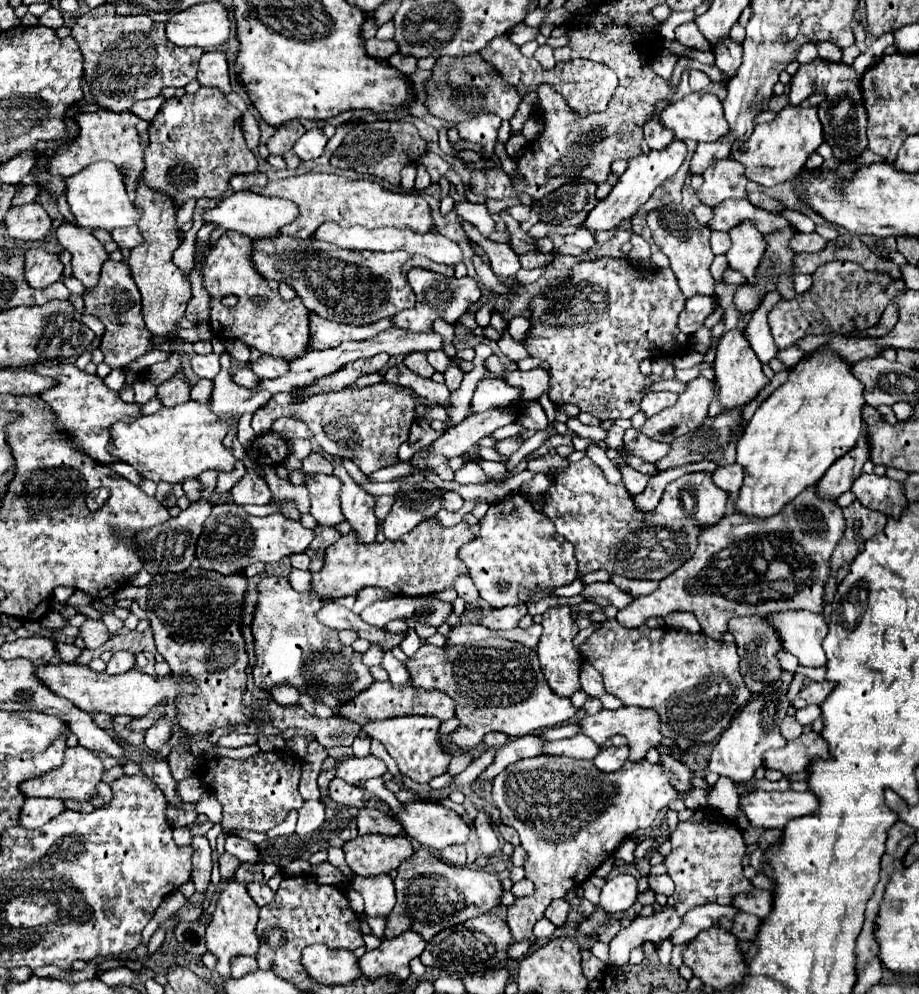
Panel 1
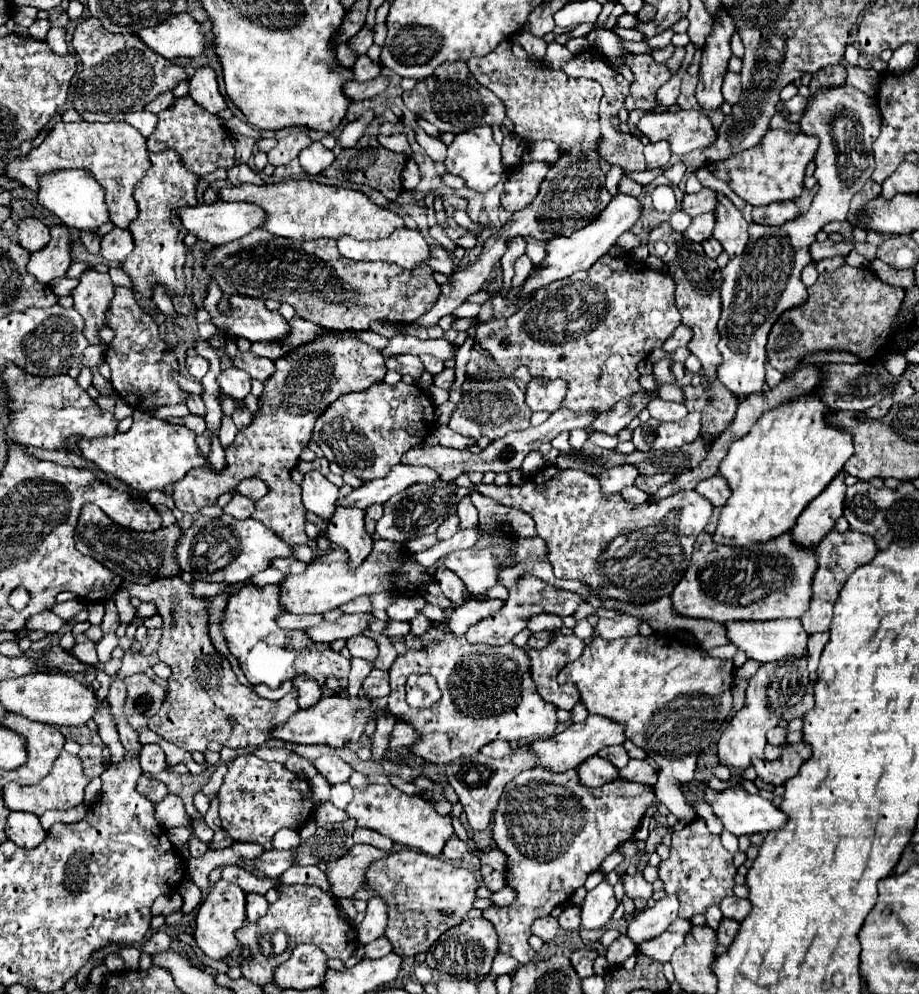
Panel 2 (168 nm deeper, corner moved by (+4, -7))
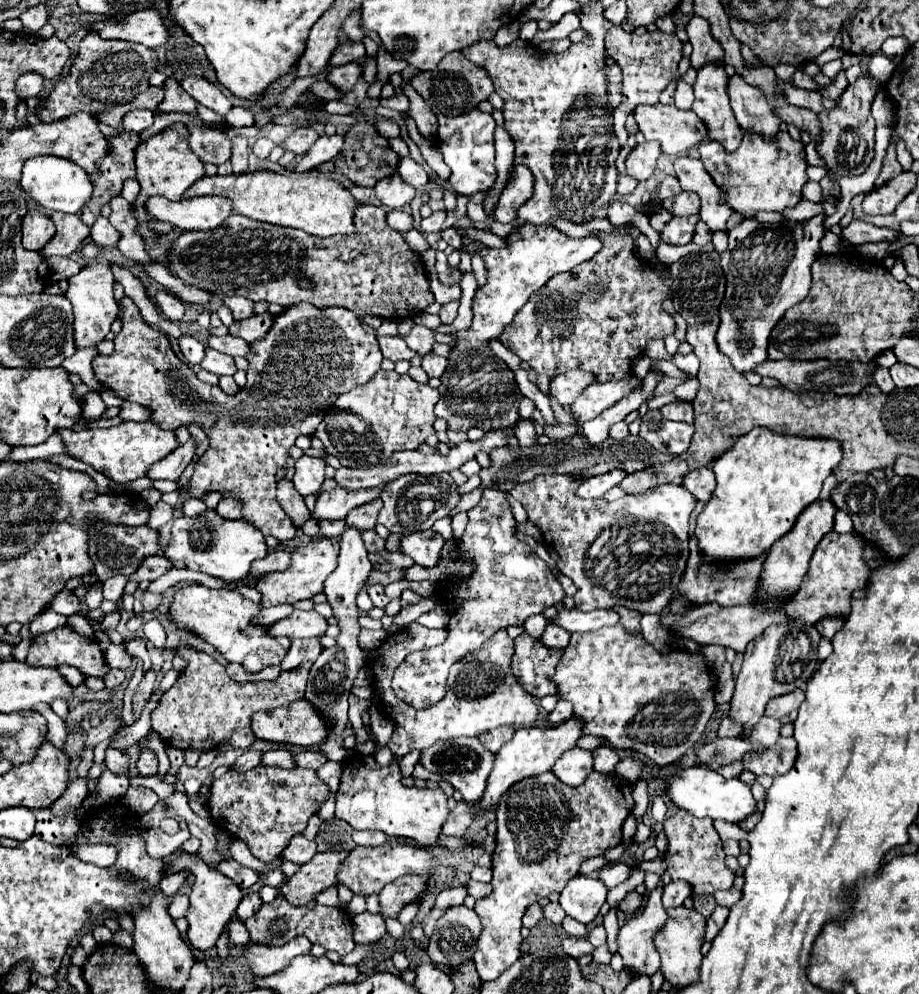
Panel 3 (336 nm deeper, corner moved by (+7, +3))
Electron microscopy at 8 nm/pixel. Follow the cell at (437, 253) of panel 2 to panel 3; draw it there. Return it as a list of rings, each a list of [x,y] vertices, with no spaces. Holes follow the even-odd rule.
[[[410,229],[410,231],[406,231],[406,233],[404,233],[404,239],[406,239],[406,243],[410,245],[410,249],[416,251],[416,253],[424,253],[426,249],[430,249],[428,241],[424,239],[424,235],[422,235],[418,229]]]

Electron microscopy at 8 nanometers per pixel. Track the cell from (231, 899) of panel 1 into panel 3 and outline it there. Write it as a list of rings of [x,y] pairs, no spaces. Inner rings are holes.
[[[200,859],[190,865],[190,871],[194,873],[194,885],[192,885],[192,893],[190,893],[190,907],[186,911],[186,921],[188,921],[186,935],[194,949],[208,951],[216,945],[224,925],[234,915],[234,911],[242,899],[242,891],[234,881],[228,881],[228,877],[224,877],[220,871],[206,867]]]

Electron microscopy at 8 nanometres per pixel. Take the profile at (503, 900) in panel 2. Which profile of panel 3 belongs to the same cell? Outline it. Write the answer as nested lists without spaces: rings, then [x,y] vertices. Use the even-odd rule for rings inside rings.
[[[468,879],[466,881],[466,891],[468,895],[472,895],[474,899],[480,899],[480,897],[486,897],[488,893],[492,893],[492,885],[490,883],[478,883],[474,879]]]

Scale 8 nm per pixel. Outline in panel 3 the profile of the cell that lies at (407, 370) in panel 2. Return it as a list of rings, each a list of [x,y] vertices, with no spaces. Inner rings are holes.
[[[378,335],[378,345],[384,357],[392,359],[392,361],[402,361],[402,359],[412,359],[416,353],[412,353],[412,349],[408,349],[408,345],[404,343],[402,337],[390,337],[390,335]]]

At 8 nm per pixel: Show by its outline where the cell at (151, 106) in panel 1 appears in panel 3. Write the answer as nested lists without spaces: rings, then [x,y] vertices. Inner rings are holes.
[[[136,109],[136,111],[130,111],[130,113],[124,115],[122,125],[128,131],[142,133],[144,129],[148,129],[152,125],[152,121],[154,121],[154,113],[152,111],[148,111],[148,109]]]

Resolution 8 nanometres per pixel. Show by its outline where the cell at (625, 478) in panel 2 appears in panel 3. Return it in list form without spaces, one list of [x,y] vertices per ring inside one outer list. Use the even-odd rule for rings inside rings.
[[[614,469],[614,471],[604,473],[604,475],[596,475],[596,477],[592,477],[592,479],[586,479],[586,481],[576,489],[576,495],[578,495],[578,497],[584,497],[584,499],[602,497],[608,489],[616,487],[624,477],[626,477],[626,473],[620,471],[620,469]]]

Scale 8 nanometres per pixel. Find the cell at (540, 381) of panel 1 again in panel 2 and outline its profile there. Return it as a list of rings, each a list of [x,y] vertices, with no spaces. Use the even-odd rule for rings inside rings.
[[[531,379],[525,387],[525,403],[531,411],[557,411],[565,397],[563,379]]]

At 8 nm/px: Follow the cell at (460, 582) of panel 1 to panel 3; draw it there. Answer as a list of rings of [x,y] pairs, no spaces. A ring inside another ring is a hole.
[[[422,531],[404,535],[400,539],[400,553],[414,559],[414,563],[422,567],[434,567],[440,561],[440,549],[444,545],[444,539],[434,531]]]

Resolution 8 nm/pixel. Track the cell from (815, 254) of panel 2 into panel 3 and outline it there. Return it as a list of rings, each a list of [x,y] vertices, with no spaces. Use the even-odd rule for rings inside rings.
[[[854,219],[844,231],[842,231],[842,239],[848,239],[850,245],[860,245],[860,243],[868,243],[868,241],[894,241],[898,239],[902,233],[894,231],[894,229],[880,229],[874,227],[866,221],[858,221]]]

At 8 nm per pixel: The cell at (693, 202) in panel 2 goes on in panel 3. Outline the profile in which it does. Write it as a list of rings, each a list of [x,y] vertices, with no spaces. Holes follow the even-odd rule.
[[[682,191],[670,199],[662,201],[662,207],[666,211],[670,211],[676,217],[688,217],[688,215],[696,215],[700,211],[700,197],[696,193],[688,193]]]

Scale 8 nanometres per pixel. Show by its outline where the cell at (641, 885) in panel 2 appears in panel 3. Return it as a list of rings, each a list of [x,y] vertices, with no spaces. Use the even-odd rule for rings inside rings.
[[[608,863],[602,871],[600,871],[600,881],[608,887],[608,889],[612,889],[612,887],[616,887],[618,883],[622,883],[622,881],[626,881],[628,879],[628,871],[630,871],[630,867],[628,865],[624,865],[624,863]]]

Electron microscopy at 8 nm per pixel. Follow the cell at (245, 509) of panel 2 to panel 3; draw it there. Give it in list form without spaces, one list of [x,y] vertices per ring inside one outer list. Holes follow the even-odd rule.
[[[224,497],[218,503],[216,513],[220,513],[220,517],[224,519],[242,519],[242,503],[236,501],[234,497]]]

